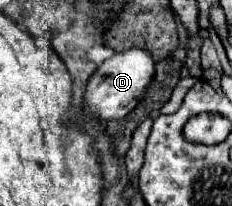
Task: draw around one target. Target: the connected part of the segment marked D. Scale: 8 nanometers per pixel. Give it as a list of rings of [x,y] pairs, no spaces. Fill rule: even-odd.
[[[129,49],[123,53],[115,53],[113,57],[105,59],[97,71],[91,75],[85,91],[85,107],[87,111],[97,113],[103,121],[121,119],[131,113],[141,99],[145,97],[151,81],[155,75],[155,61],[145,49]]]

